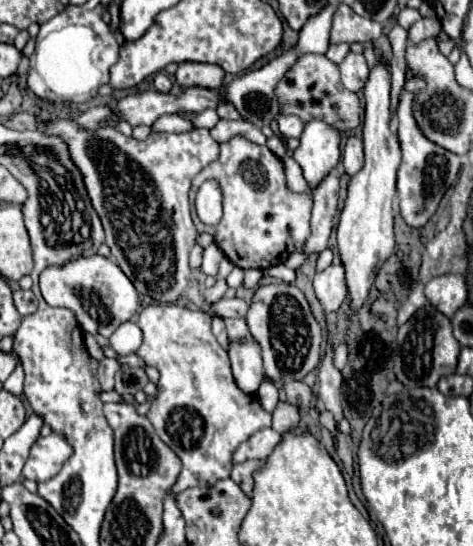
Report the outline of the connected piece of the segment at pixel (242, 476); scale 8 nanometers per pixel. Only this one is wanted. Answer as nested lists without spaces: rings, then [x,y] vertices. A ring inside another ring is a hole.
[[[263,459],[235,463],[233,471],[231,471],[231,479],[251,497],[251,493],[253,493],[253,473],[257,473],[259,469],[263,469],[263,465],[265,465]]]

